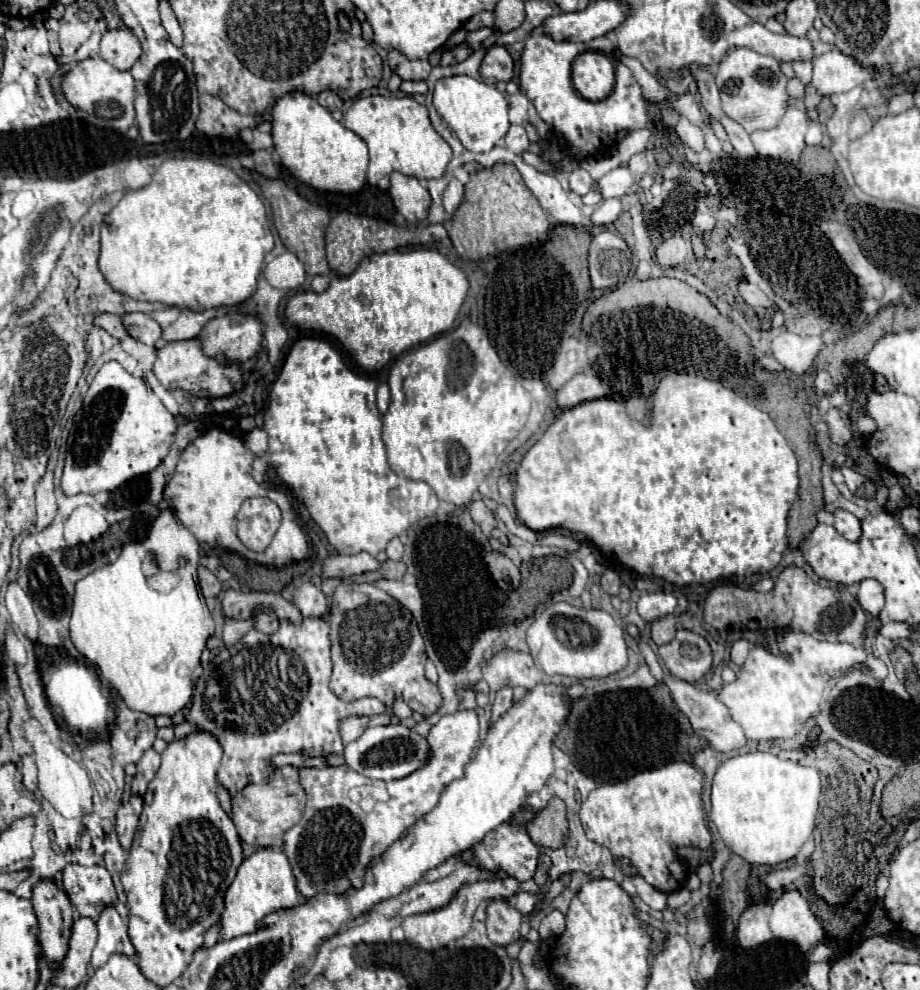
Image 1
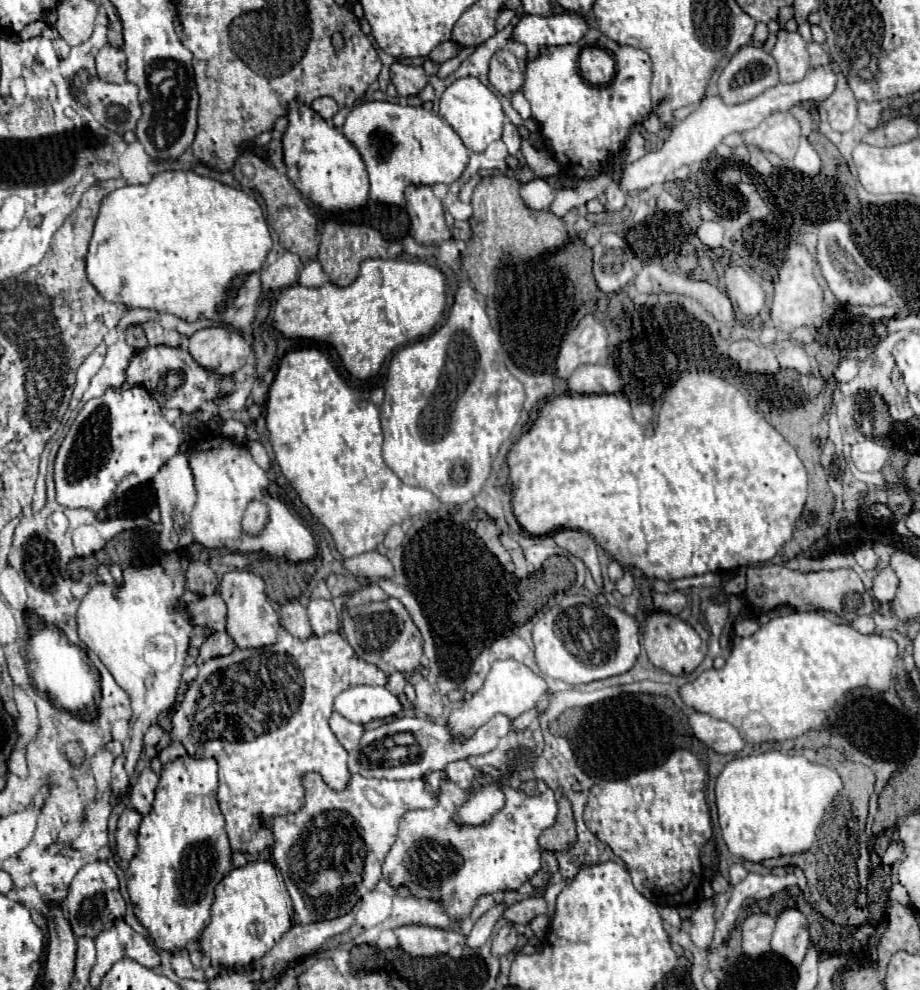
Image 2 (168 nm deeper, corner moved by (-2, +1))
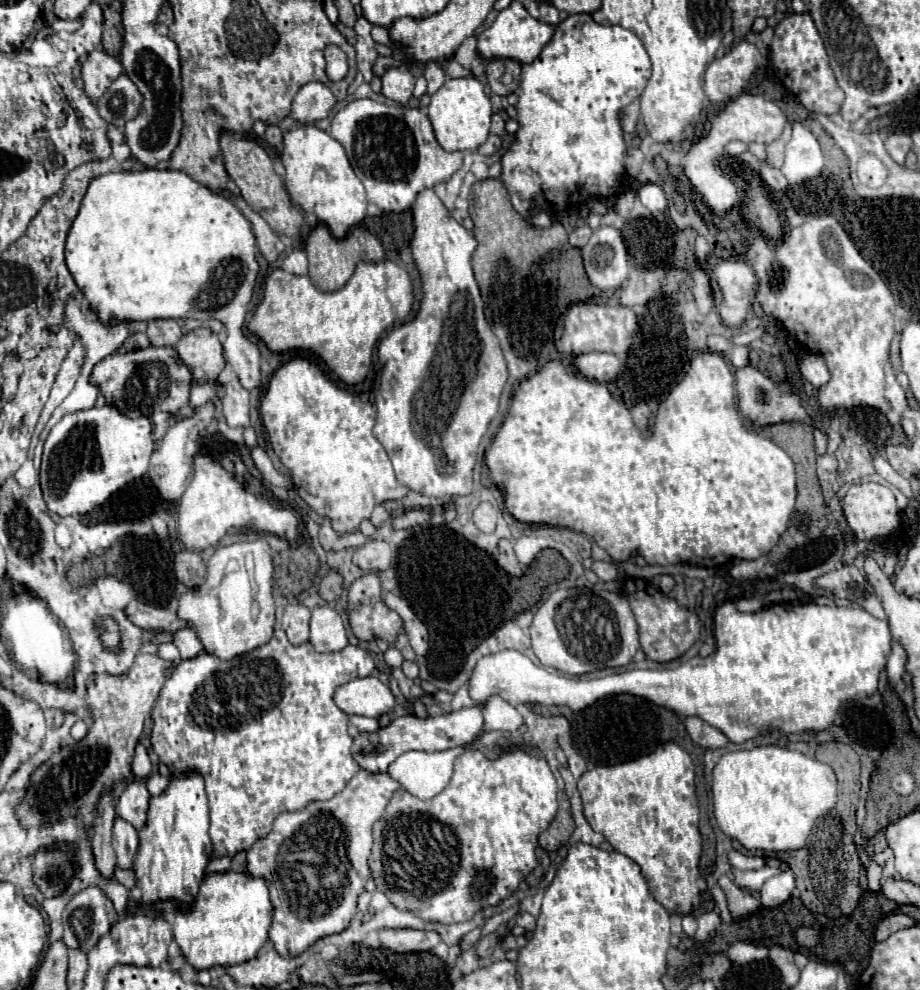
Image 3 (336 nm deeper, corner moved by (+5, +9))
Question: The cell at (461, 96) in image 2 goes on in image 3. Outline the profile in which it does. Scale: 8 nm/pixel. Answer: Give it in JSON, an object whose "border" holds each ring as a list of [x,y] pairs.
{"border":[[[452,78],[432,96],[428,106],[428,118],[432,122],[438,144],[448,152],[476,150],[482,146],[490,134],[492,106],[484,92],[484,86],[476,78]]]}

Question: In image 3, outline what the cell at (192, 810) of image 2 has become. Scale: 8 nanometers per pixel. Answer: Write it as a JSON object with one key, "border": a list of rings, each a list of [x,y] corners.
{"border":[[[184,774],[170,778],[168,790],[150,800],[148,820],[138,832],[140,848],[134,862],[134,874],[140,890],[140,902],[150,904],[166,898],[180,902],[194,901],[204,878],[204,870],[212,858],[208,826],[208,800],[202,776]]]}

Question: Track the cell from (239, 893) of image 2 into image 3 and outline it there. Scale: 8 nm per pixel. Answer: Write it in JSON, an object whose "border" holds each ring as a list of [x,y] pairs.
{"border":[[[224,872],[224,874],[210,874],[192,904],[176,910],[174,920],[174,940],[182,950],[184,960],[194,970],[208,970],[214,966],[234,966],[248,962],[256,956],[256,952],[266,944],[268,940],[268,928],[272,922],[272,904],[268,896],[268,888],[262,878],[250,878],[248,874],[236,874],[236,872]]]}

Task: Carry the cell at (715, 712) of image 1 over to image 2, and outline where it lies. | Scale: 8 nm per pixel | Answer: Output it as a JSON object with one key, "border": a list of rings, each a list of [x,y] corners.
{"border":[[[693,712],[689,716],[689,726],[701,742],[705,742],[719,754],[737,754],[745,746],[735,726],[723,720],[715,720],[713,716],[707,716],[703,712]]]}

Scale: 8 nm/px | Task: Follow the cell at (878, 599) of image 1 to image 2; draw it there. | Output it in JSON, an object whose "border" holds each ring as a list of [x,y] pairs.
{"border":[[[891,568],[877,570],[877,574],[875,574],[875,578],[873,578],[871,594],[873,594],[873,598],[875,598],[881,606],[887,606],[887,604],[893,600],[895,592],[897,592],[897,584],[899,584],[899,580],[897,580],[897,576],[895,576],[895,572],[893,572]]]}

